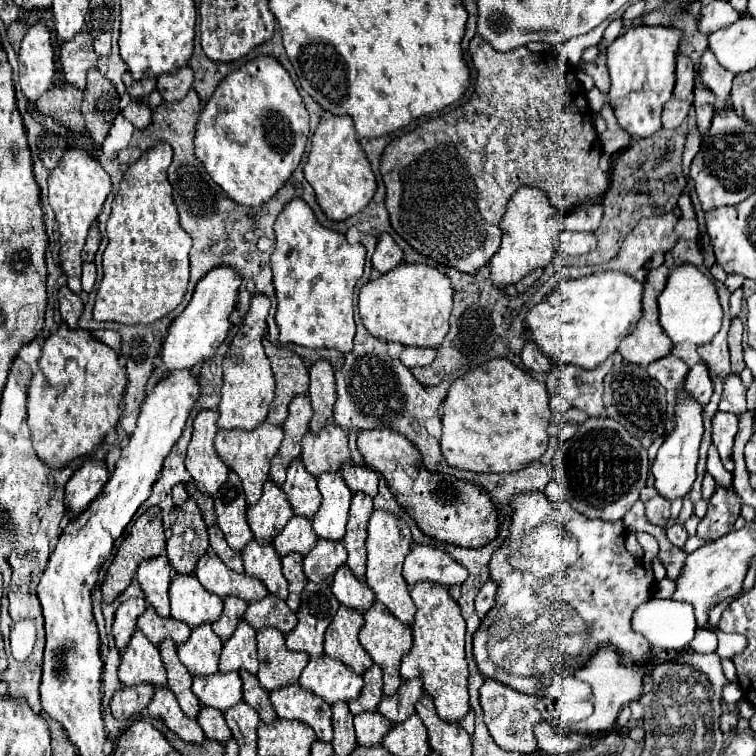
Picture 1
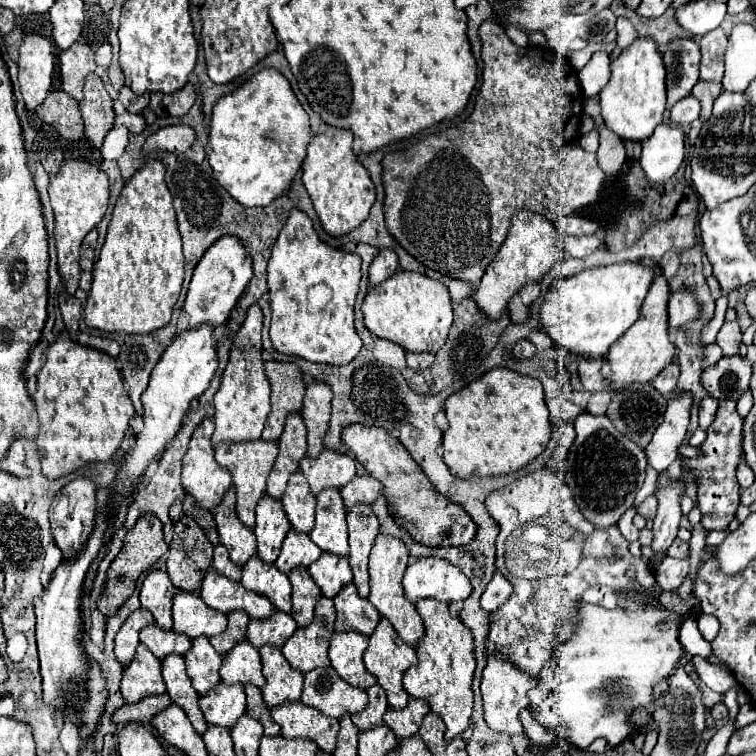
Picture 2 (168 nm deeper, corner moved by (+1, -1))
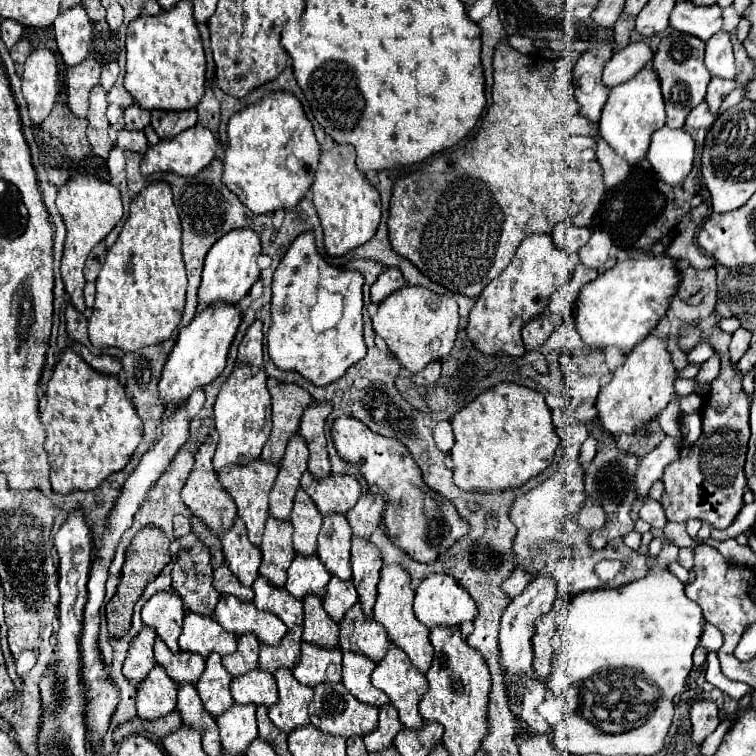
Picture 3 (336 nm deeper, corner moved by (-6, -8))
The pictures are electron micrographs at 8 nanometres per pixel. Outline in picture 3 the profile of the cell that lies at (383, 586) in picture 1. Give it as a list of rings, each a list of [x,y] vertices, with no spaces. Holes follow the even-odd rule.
[[[392,564],[392,566],[384,566],[382,568],[382,574],[380,574],[380,584],[378,584],[378,596],[376,596],[376,604],[374,604],[374,618],[378,624],[384,626],[388,638],[392,644],[396,644],[398,648],[402,648],[412,666],[426,674],[428,668],[430,668],[430,662],[432,662],[432,644],[430,644],[430,630],[420,624],[420,620],[414,616],[414,610],[412,610],[412,600],[414,600],[414,592],[410,588],[410,576],[408,572],[398,566],[398,564]]]

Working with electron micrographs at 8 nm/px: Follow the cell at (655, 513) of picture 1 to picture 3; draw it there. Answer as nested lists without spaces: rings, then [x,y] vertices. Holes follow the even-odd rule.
[[[646,498],[644,500],[644,504],[642,504],[642,508],[640,508],[640,518],[644,520],[644,522],[648,522],[652,528],[656,528],[656,530],[660,530],[660,528],[664,528],[664,524],[666,524],[666,516],[664,516],[664,510],[662,510],[662,506],[656,502],[656,500],[652,500],[652,498]]]

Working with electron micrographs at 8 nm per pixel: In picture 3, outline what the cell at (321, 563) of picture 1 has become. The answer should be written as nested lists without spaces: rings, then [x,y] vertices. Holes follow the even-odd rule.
[[[330,578],[328,582],[328,592],[322,600],[324,604],[324,610],[328,612],[328,616],[334,620],[334,622],[340,622],[344,618],[344,612],[358,602],[358,594],[356,594],[356,588],[352,584],[352,580],[340,580],[340,578]]]

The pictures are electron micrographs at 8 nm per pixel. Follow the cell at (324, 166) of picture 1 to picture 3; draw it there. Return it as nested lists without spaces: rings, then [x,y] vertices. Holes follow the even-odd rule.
[[[334,144],[330,150],[322,152],[316,170],[316,180],[312,184],[314,206],[324,230],[324,246],[330,256],[344,256],[350,250],[366,244],[378,228],[380,222],[380,194],[366,182],[364,174],[356,168],[356,150],[352,146]]]

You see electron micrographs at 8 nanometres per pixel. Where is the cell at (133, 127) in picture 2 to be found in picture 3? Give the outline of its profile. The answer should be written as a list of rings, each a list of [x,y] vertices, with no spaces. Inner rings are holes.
[[[120,130],[116,146],[130,150],[130,152],[138,152],[138,154],[144,154],[148,150],[146,136],[140,130]]]

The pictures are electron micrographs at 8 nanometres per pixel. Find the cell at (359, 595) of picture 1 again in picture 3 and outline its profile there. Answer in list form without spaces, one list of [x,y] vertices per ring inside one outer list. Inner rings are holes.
[[[354,604],[340,622],[340,648],[342,652],[364,654],[372,662],[380,662],[388,652],[388,636],[376,620],[364,618],[360,604]]]

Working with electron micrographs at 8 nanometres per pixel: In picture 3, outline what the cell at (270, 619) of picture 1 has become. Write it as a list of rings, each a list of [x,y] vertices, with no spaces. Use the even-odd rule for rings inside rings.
[[[294,626],[288,630],[284,640],[278,646],[260,646],[258,668],[264,672],[274,674],[278,668],[294,668],[296,660],[300,658],[300,642],[302,642],[302,626]]]

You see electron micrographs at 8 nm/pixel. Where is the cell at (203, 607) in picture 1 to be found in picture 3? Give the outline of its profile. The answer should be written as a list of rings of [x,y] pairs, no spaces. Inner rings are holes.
[[[188,612],[184,618],[184,628],[178,642],[180,650],[200,654],[202,658],[208,658],[212,652],[220,656],[236,652],[236,636],[226,632],[214,618],[192,612]]]

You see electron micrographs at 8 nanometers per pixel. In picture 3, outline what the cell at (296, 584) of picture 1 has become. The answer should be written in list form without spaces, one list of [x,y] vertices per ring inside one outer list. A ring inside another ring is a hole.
[[[308,596],[304,602],[304,632],[302,640],[310,644],[320,644],[322,648],[338,648],[338,624],[322,608],[322,600]]]

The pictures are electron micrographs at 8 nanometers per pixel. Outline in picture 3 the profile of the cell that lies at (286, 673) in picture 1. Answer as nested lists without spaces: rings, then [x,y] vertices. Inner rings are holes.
[[[280,668],[276,674],[276,684],[278,684],[278,704],[270,708],[270,720],[274,722],[276,728],[282,732],[290,734],[298,726],[308,726],[308,704],[314,696],[314,690],[310,686],[302,686],[292,670]]]

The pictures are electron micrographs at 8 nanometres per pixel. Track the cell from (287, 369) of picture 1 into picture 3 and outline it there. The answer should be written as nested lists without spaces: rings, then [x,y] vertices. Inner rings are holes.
[[[270,382],[268,390],[272,396],[272,432],[260,454],[260,460],[278,464],[284,456],[290,436],[298,432],[302,412],[310,406],[312,396],[296,384],[282,382]]]

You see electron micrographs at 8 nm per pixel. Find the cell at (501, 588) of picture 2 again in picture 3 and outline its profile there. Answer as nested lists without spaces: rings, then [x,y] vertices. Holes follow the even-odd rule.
[[[516,568],[514,574],[512,574],[504,584],[502,584],[502,590],[504,590],[510,598],[514,598],[514,596],[518,596],[518,594],[528,586],[530,580],[532,580],[532,576],[528,576],[526,570]]]

